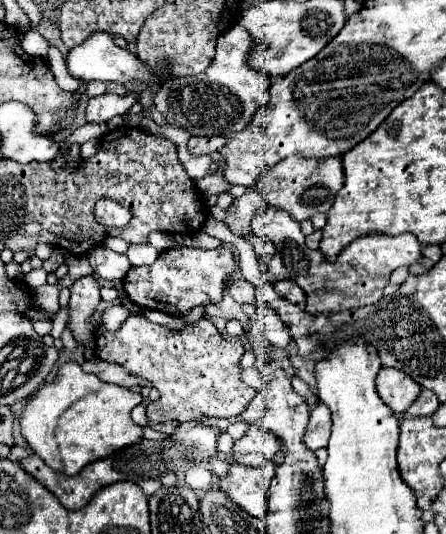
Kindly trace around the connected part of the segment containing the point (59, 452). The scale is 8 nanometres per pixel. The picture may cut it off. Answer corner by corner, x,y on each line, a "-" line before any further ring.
66,361
52,381
46,381
26,399
18,421
22,437
48,467
66,475
76,475
88,463
104,459
116,449
142,439
142,429
130,417
130,411
140,403
140,393
116,383
106,383
96,375
82,371
78,363

